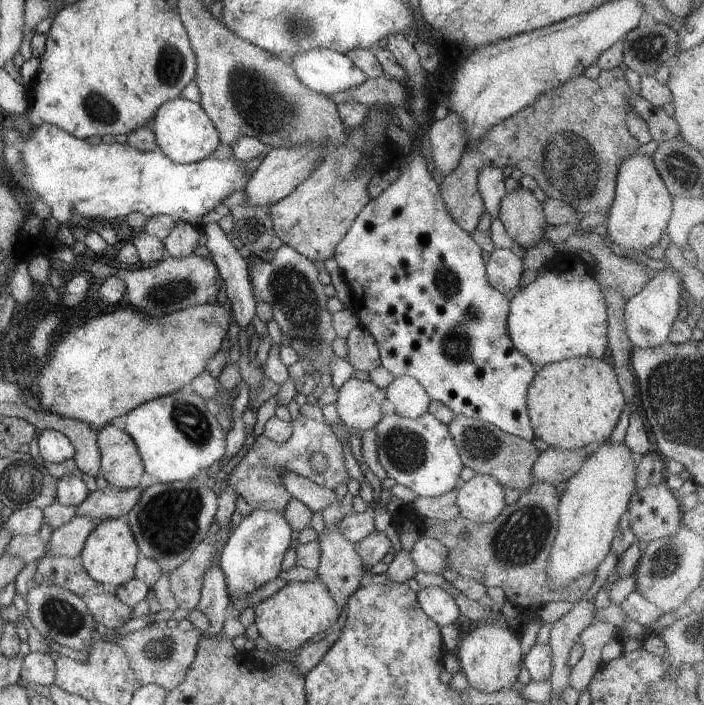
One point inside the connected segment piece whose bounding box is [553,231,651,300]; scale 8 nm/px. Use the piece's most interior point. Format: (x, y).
(611, 271)

